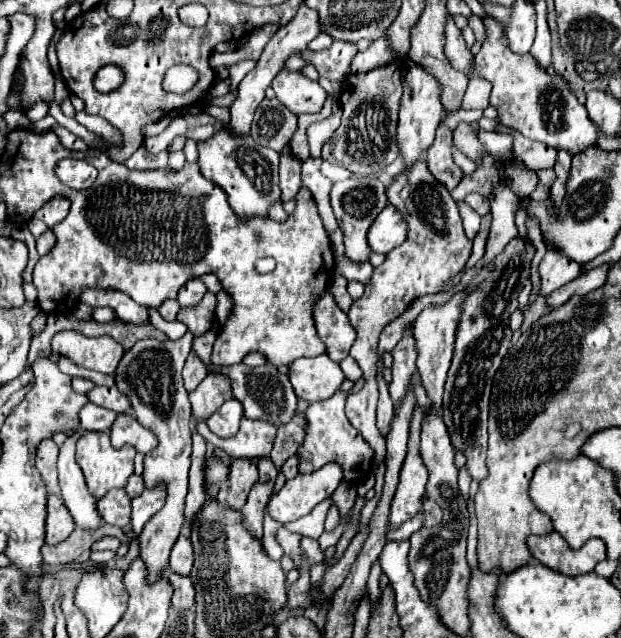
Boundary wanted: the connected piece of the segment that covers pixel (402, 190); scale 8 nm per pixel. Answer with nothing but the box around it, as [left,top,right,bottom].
[346,160,472,470]

